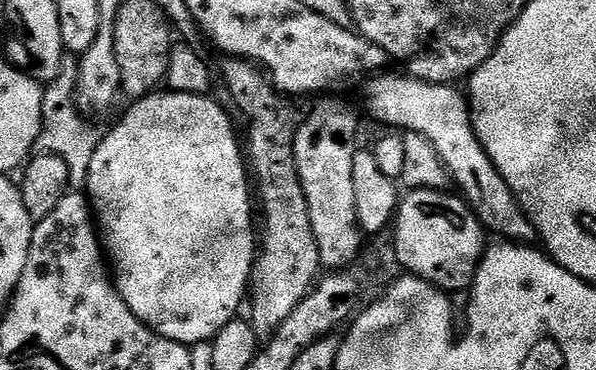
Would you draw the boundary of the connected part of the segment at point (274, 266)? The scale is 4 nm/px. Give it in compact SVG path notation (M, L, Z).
M226 57L223 62L222 81L230 88L231 99L250 124L248 165L256 182L257 200L258 197L262 200L262 213L266 216L266 234L263 237L261 234L260 252L252 274L248 320L258 338L269 339L315 288L320 277L318 269L323 268L316 235L312 235L308 199L304 199L304 187L298 178L294 158L300 112L294 106L297 104L289 96L279 93L269 76L254 62L240 57Z

